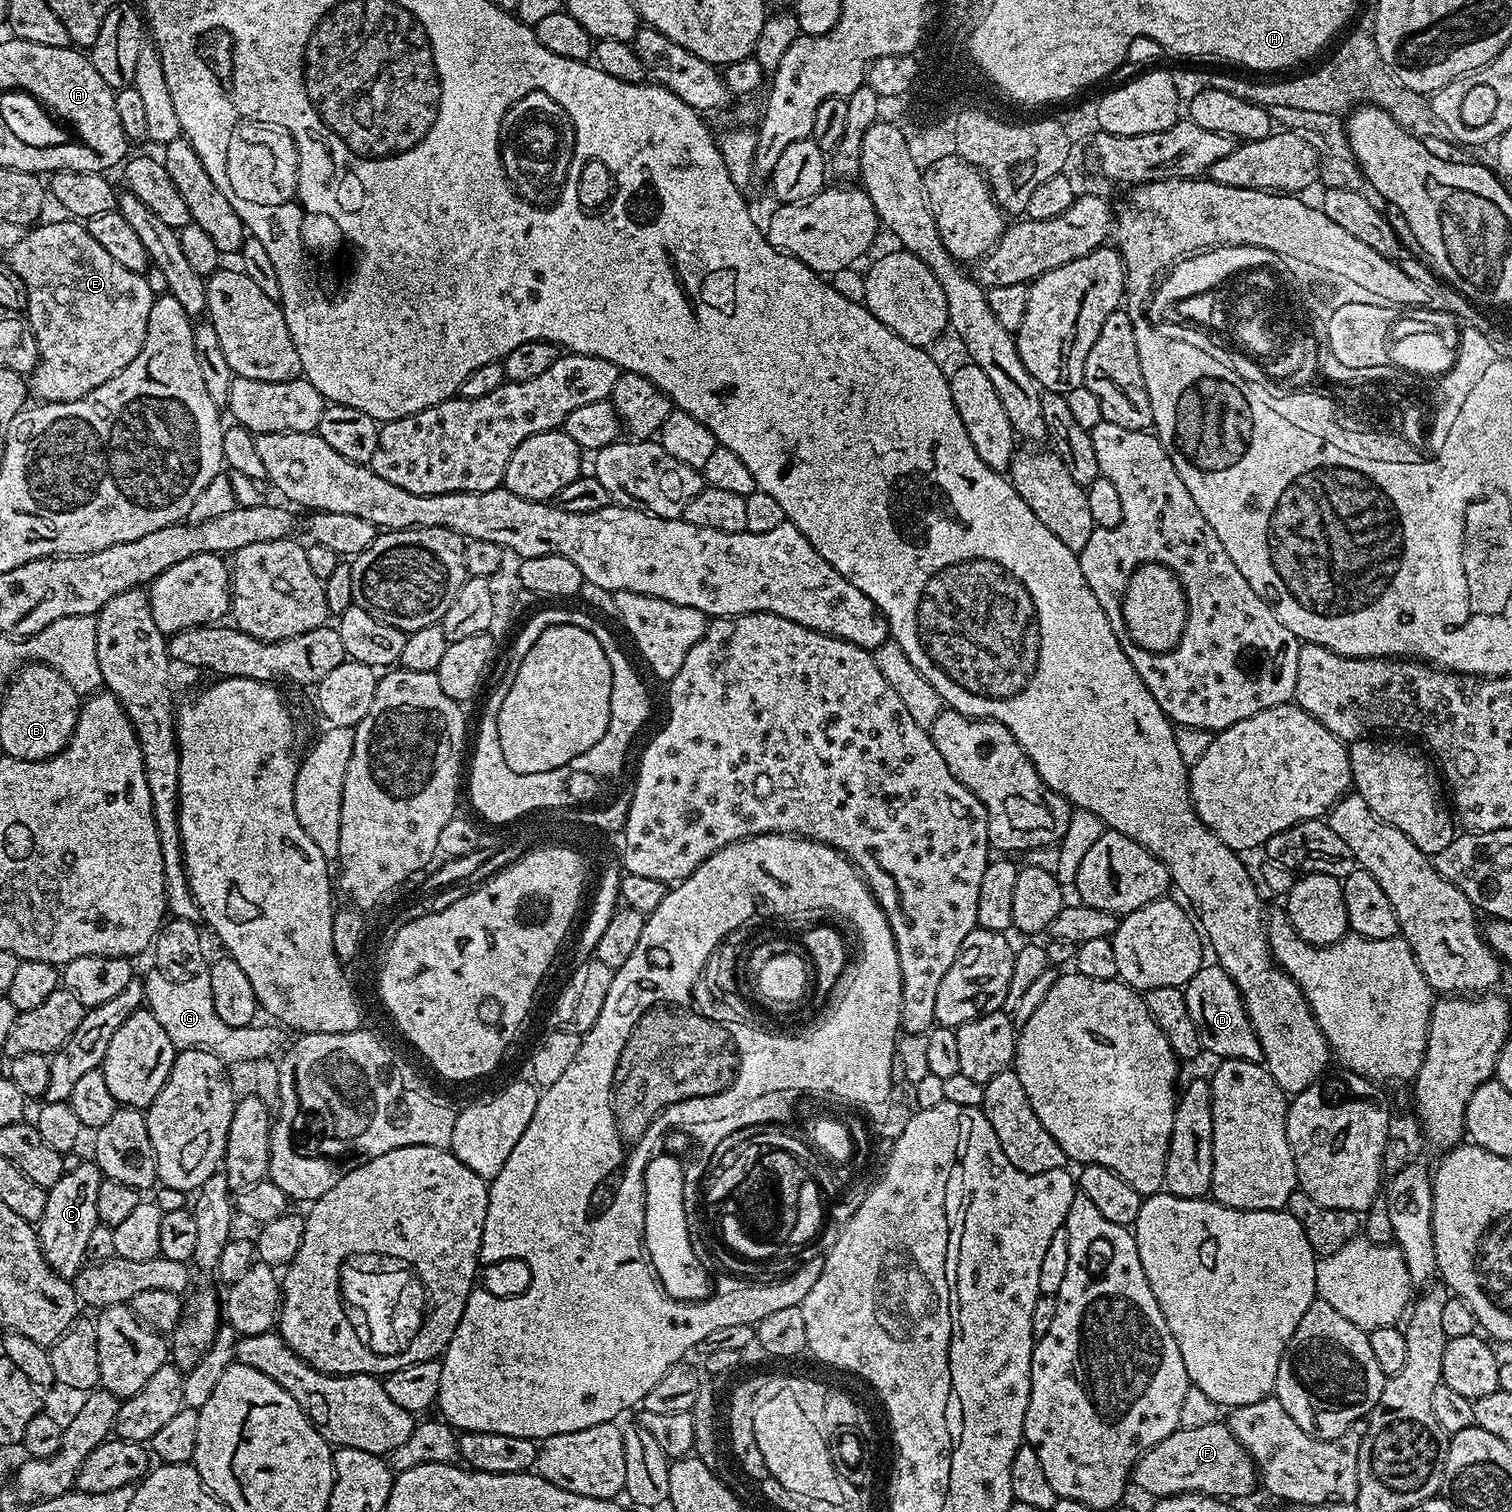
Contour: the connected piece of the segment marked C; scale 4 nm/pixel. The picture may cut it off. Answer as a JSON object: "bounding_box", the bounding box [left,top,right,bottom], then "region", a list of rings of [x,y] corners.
{"bounding_box":[38,1159,101,1277],"region":[[[88,1159],[82,1161],[81,1164],[74,1165],[73,1168],[71,1165],[64,1171],[62,1178],[58,1178],[58,1182],[54,1182],[54,1186],[48,1189],[46,1210],[38,1221],[38,1235],[40,1237],[40,1249],[44,1251],[46,1262],[59,1276],[75,1277],[77,1270],[85,1263],[86,1241],[90,1239],[94,1226],[100,1223],[98,1218],[98,1186],[101,1179],[100,1167],[91,1159]]]}

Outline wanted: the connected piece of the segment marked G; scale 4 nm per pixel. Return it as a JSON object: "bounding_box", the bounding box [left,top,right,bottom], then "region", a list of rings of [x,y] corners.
{"bounding_box":[142,969,293,1064],"region":[[[159,969],[152,970],[142,980],[145,1003],[166,1030],[171,1044],[176,1049],[205,1047],[215,1052],[225,1064],[244,1061],[248,1064],[261,1059],[279,1057],[292,1048],[293,1035],[283,1025],[267,1022],[268,1024],[262,1026],[251,1024],[246,1027],[232,1027],[218,1017],[207,971],[203,970],[192,978],[176,981]]]}

